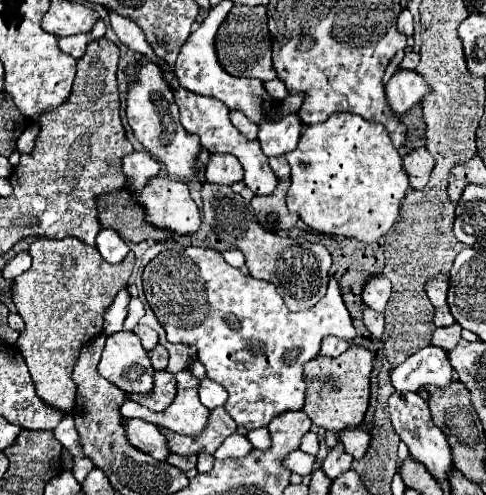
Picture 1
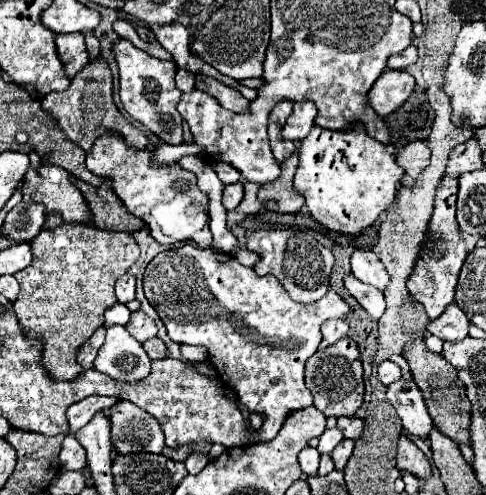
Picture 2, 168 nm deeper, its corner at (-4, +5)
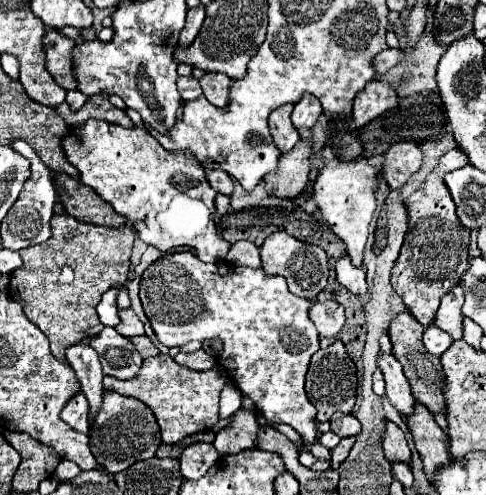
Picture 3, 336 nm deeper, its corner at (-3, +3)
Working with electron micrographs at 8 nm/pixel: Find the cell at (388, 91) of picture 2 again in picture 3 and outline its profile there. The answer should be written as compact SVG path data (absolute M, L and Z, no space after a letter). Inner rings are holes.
M371 80L367 84L367 88L363 88L359 92L359 96L355 96L351 118L353 118L357 128L365 126L371 120L375 120L377 116L381 116L383 112L395 108L397 102L399 102L399 98L397 98L395 90L387 82Z

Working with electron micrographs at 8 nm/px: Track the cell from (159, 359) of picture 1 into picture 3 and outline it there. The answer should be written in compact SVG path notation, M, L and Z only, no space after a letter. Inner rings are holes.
M139 336L139 338L133 338L131 340L133 342L133 346L137 348L137 352L141 352L141 356L143 358L151 358L151 356L155 356L155 354L159 354L159 350L157 350L157 346L147 338L147 336Z

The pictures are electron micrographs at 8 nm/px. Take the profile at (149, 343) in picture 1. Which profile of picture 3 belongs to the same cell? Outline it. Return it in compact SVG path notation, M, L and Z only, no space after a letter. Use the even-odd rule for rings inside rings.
M127 308L127 310L119 310L119 318L121 318L121 322L115 326L115 330L117 330L121 336L125 336L125 338L133 338L133 336L141 336L141 334L145 334L141 320L135 316L135 312L133 312L131 308Z

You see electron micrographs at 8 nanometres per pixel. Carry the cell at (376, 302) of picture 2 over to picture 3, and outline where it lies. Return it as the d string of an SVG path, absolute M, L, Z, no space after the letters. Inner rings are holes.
M341 256L335 262L335 274L337 282L343 284L353 294L365 294L367 282L365 282L365 266L355 266L349 256Z

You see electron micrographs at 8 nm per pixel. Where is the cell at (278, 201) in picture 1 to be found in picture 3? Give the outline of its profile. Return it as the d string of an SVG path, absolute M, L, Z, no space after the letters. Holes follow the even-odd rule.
M299 140L291 152L279 156L277 170L269 172L263 178L265 188L271 196L297 198L303 192L311 172L311 148L313 144L309 140Z

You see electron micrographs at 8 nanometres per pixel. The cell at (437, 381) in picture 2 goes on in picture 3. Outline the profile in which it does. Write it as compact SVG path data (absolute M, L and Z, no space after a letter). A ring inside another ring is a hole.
M401 312L397 314L391 322L389 322L389 338L393 344L393 356L403 364L405 376L411 384L411 392L415 396L415 400L419 400L421 404L425 404L433 414L445 414L445 404L443 404L443 370L441 370L441 362L437 356L431 356L421 342L423 336L423 326L419 326L419 322L409 314L409 312Z

